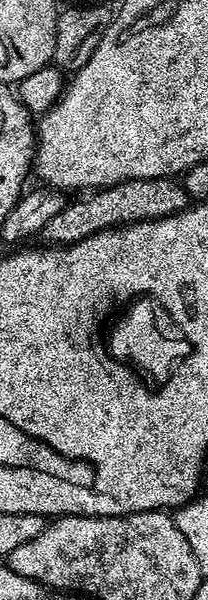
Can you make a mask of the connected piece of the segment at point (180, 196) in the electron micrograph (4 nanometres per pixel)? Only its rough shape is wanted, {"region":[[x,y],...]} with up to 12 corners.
{"region":[[174,178],[124,180],[78,196],[41,237],[71,246],[98,230],[178,214]]}

